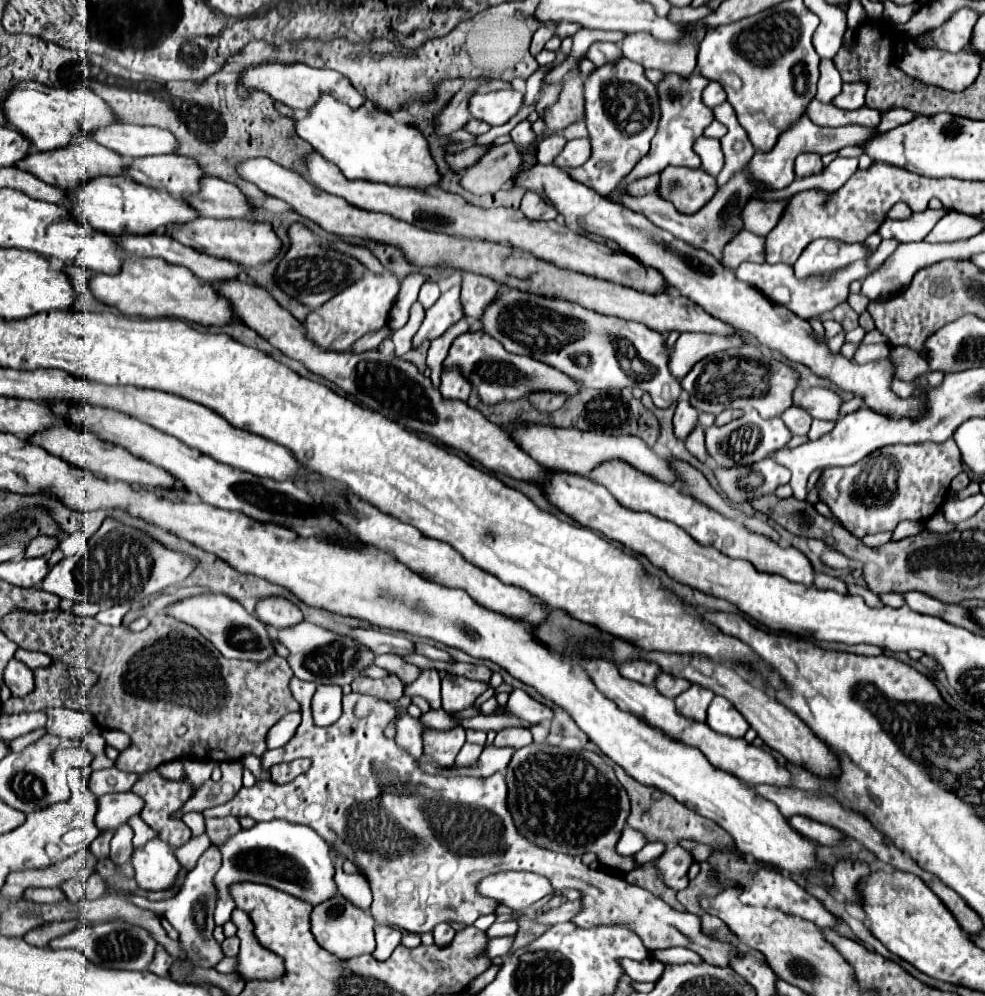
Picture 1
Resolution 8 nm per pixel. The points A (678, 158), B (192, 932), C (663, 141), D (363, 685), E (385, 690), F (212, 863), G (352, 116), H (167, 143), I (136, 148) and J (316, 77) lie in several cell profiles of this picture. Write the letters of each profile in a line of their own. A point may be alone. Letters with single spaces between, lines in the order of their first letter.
A C
B F
D E
G
H I
J

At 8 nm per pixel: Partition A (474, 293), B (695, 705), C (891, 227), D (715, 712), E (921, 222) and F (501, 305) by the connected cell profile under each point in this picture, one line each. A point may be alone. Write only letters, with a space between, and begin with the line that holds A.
A
B
C E
D
F

